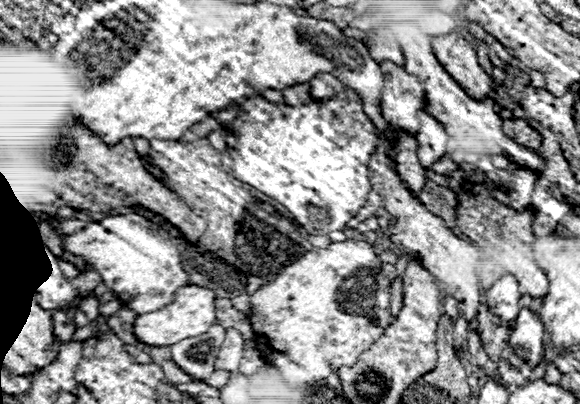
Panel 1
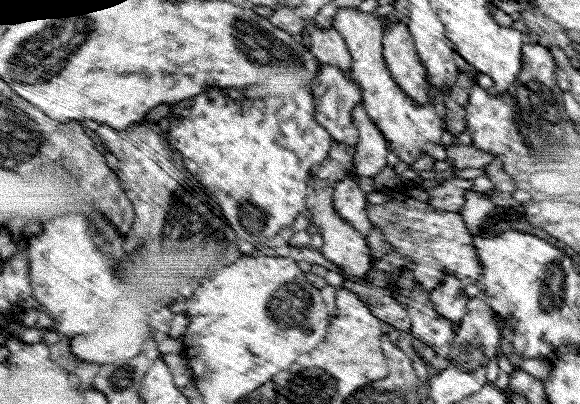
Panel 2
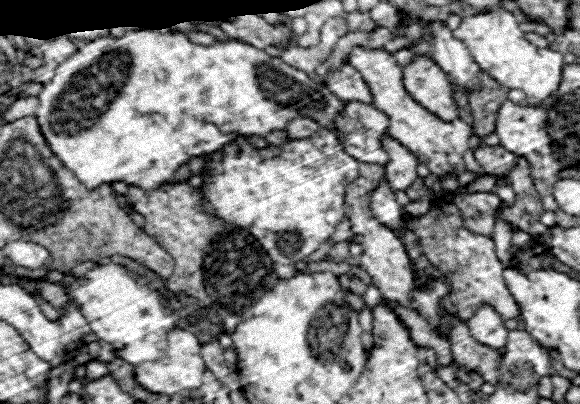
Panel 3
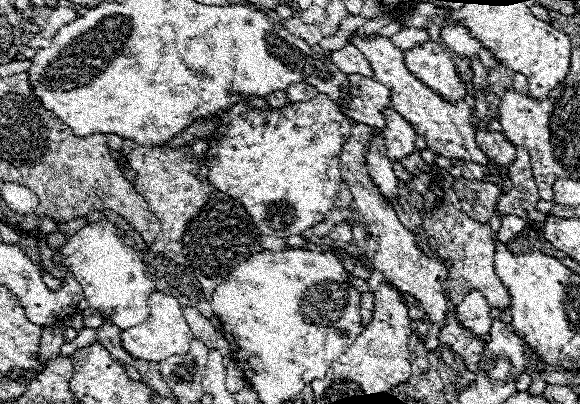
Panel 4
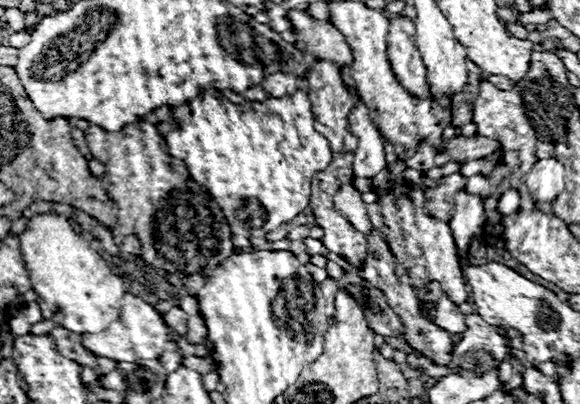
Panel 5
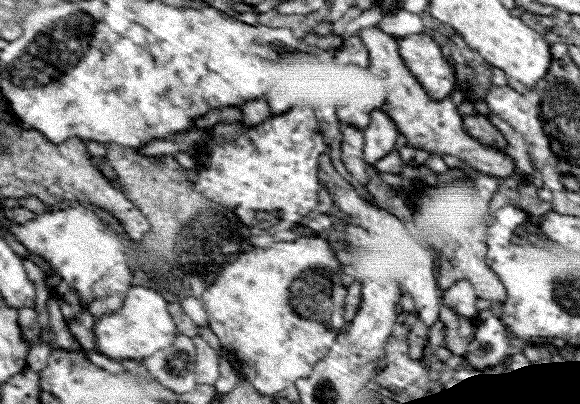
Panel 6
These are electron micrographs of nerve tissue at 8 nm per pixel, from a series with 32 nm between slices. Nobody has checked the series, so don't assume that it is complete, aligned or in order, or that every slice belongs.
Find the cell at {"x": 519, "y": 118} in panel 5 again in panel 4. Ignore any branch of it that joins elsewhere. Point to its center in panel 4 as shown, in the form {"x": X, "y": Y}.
{"x": 568, "y": 139}

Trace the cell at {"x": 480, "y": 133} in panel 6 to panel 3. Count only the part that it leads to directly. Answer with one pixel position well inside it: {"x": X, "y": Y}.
{"x": 496, "y": 163}

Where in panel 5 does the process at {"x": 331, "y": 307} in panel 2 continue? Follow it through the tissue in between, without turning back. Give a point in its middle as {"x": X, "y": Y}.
{"x": 329, "y": 288}

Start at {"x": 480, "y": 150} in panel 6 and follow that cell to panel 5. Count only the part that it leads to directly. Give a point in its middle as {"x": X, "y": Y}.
{"x": 410, "y": 122}

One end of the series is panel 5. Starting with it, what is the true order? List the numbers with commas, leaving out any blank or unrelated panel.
5, 2, 3, 4, 1, 6

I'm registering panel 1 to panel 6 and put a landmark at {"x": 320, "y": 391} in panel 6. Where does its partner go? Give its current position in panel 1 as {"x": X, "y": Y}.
{"x": 366, "y": 381}

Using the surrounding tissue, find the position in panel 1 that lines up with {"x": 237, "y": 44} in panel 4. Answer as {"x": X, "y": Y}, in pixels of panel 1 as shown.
{"x": 261, "y": 39}

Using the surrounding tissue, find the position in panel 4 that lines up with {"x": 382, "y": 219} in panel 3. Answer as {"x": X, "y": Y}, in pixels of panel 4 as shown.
{"x": 380, "y": 192}

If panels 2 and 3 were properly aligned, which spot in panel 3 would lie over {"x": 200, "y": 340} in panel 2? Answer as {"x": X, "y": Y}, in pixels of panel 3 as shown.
{"x": 254, "y": 376}

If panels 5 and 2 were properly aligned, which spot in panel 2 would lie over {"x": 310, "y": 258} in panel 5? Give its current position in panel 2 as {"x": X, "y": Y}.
{"x": 307, "y": 266}

